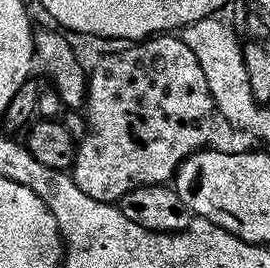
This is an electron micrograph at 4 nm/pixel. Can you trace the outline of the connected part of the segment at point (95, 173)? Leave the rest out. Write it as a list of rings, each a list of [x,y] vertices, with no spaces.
[[[158,35],[153,39],[147,39],[141,43],[131,44],[129,47],[122,47],[119,53],[106,57],[89,74],[90,95],[88,98],[88,118],[90,122],[90,134],[86,140],[81,142],[77,162],[72,170],[74,182],[92,199],[102,201],[105,205],[120,203],[128,191],[136,191],[139,187],[149,185],[170,185],[175,180],[178,169],[194,153],[205,150],[213,142],[214,126],[216,122],[216,106],[214,96],[210,90],[208,79],[204,75],[204,67],[200,67],[200,59],[196,59],[196,51],[188,47],[188,43],[182,41],[178,35]]]

